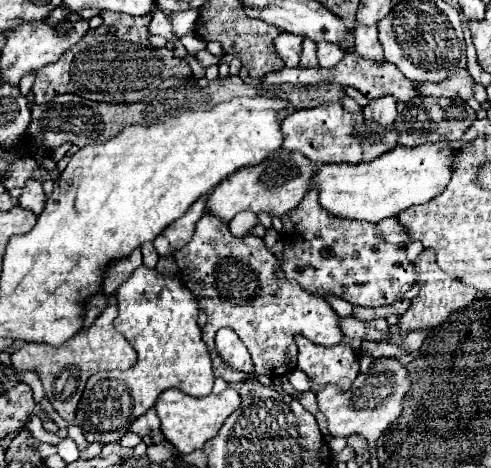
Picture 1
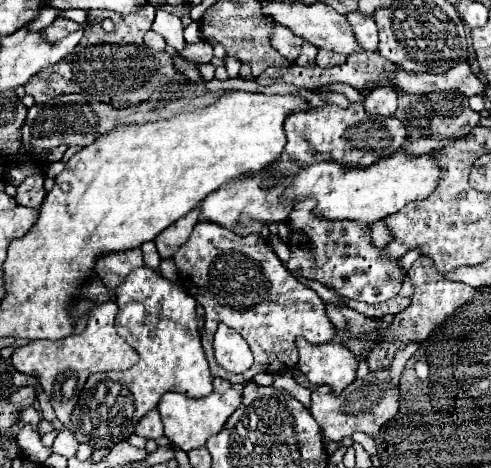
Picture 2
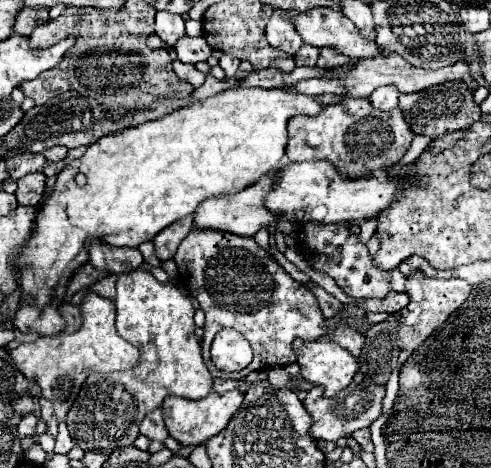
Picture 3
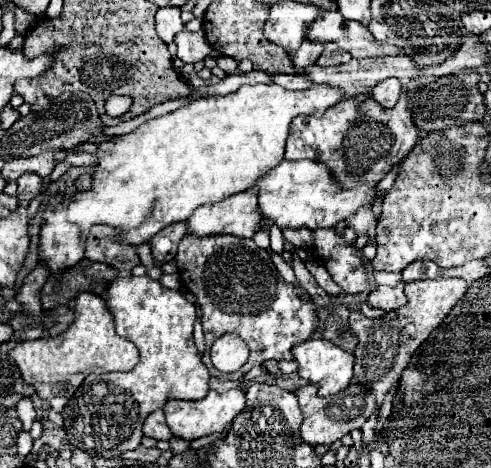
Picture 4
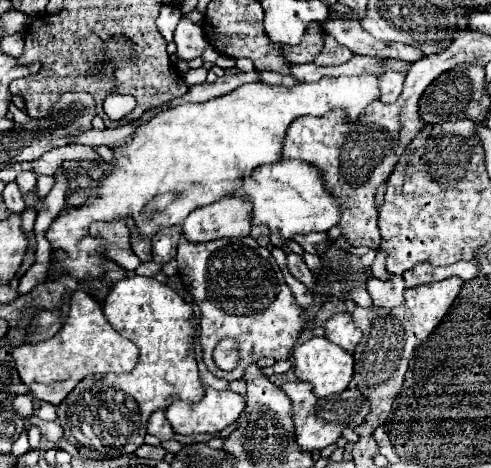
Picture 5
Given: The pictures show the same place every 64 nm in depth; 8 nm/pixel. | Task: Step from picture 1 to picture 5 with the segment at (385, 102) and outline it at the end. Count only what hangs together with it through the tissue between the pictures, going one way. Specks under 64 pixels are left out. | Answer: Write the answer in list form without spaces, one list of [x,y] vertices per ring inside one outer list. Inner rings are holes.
[[[388,70],[384,76],[380,76],[380,100],[382,102],[396,102],[404,84],[404,74]]]

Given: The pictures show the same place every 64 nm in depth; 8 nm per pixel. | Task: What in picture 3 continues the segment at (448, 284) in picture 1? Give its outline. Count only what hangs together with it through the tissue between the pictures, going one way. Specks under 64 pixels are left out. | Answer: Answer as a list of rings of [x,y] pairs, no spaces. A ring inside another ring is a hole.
[[[422,272],[412,274],[406,280],[406,294],[410,296],[410,304],[406,308],[402,308],[396,314],[390,314],[388,320],[380,322],[380,324],[358,324],[358,330],[364,334],[364,346],[362,352],[358,356],[358,370],[364,374],[364,380],[372,380],[380,386],[384,386],[392,374],[392,370],[404,366],[404,362],[408,360],[408,356],[412,356],[412,352],[440,326],[444,324],[444,320],[462,306],[462,302],[468,298],[472,286],[466,280],[436,280],[436,278],[428,278]]]

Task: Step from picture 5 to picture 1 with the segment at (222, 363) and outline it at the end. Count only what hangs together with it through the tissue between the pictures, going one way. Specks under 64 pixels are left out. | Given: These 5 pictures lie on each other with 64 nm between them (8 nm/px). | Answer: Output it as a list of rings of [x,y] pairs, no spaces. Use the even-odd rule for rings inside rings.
[[[220,328],[216,334],[216,352],[220,358],[240,372],[252,372],[252,358],[244,342],[230,328]]]

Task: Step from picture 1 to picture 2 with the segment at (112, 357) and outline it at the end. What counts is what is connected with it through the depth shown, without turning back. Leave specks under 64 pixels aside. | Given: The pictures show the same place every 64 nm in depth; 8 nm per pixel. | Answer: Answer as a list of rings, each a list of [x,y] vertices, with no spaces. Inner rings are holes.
[[[102,302],[102,304],[94,304],[90,308],[90,316],[88,316],[88,324],[84,328],[84,332],[80,334],[70,334],[62,340],[34,340],[26,346],[20,346],[14,350],[12,354],[12,364],[16,366],[16,370],[28,374],[28,376],[36,376],[46,392],[46,396],[50,398],[54,412],[58,416],[58,420],[66,426],[70,424],[70,414],[78,402],[78,394],[84,388],[84,382],[90,374],[94,372],[108,372],[128,370],[138,362],[138,354],[134,352],[134,348],[124,342],[114,328],[114,318],[116,318],[118,306],[114,302]]]

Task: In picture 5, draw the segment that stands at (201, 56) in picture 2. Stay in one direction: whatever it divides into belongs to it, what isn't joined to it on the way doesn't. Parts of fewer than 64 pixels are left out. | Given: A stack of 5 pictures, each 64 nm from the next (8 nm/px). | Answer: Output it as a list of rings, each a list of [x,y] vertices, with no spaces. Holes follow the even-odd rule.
[[[182,16],[176,32],[174,32],[174,42],[178,46],[176,56],[182,60],[192,60],[196,56],[200,56],[204,52],[204,48],[208,46],[208,40],[204,36],[204,30],[200,24],[194,24],[190,18]]]

